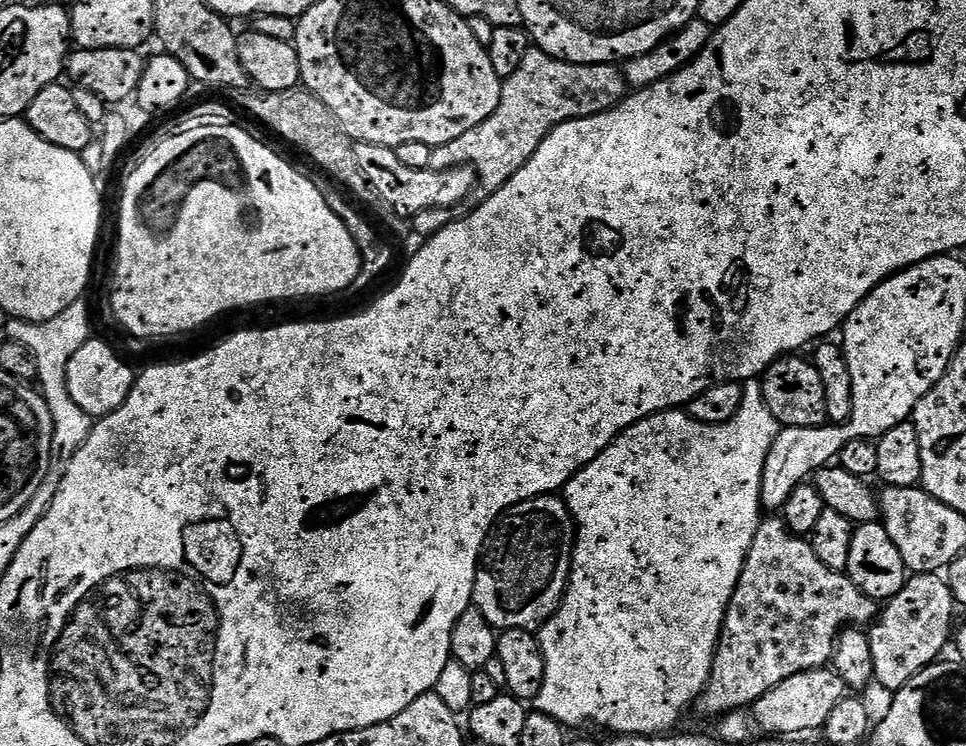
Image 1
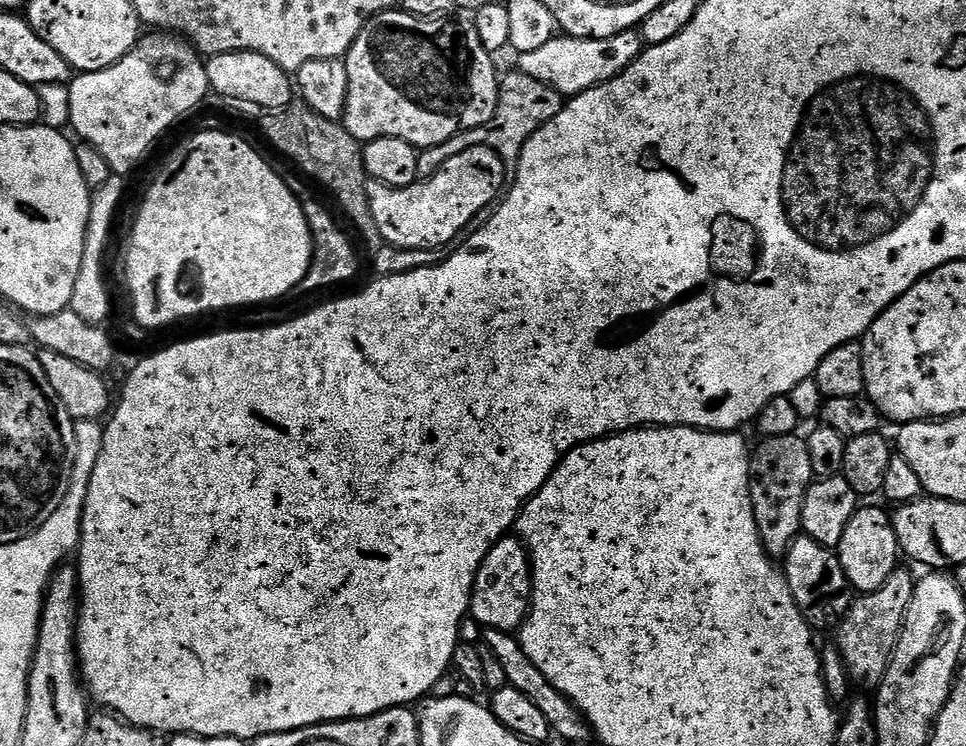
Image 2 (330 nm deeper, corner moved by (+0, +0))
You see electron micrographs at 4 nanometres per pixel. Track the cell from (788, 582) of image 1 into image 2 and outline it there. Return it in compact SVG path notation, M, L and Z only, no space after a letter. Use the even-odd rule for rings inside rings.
M803 435L783 436L782 438L763 437L757 448L750 452L750 474L748 475L748 489L750 490L750 502L754 510L754 522L758 526L758 534L762 546L773 558L782 558L788 552L788 548L794 543L796 537L802 532L802 502L806 498L806 490L814 479L810 466L810 454L808 442Z

